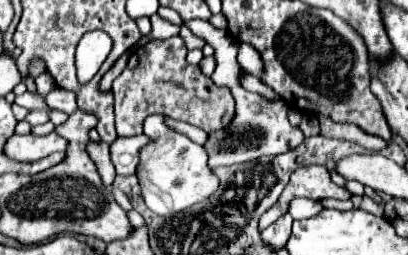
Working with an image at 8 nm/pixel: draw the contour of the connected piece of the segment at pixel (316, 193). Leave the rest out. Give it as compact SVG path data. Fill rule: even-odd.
M302 166L290 176L290 182L286 184L278 202L266 214L262 214L260 230L274 224L282 214L286 214L290 200L298 196L310 200L324 200L324 198L348 200L352 194L330 180L330 172L326 166Z

